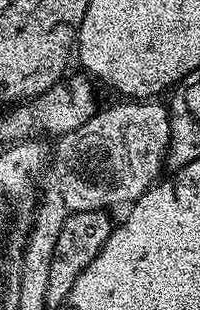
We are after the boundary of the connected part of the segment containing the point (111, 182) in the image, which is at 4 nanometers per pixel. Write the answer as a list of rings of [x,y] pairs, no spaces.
[[[124,99],[119,103],[121,105],[112,105],[109,109],[101,108],[86,123],[82,123],[82,127],[63,134],[57,140],[60,142],[56,149],[54,145],[54,184],[62,191],[64,206],[73,213],[95,209],[108,211],[111,205],[127,207],[157,184],[160,168],[165,168],[172,118],[169,106],[165,102],[163,105],[160,99]]]

